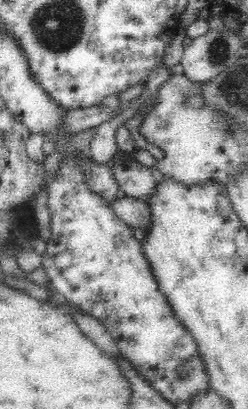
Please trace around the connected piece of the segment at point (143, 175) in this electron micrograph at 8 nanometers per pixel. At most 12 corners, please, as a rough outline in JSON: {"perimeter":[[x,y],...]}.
{"perimeter":[[119,151],[109,165],[122,194],[146,200],[150,168]]}

